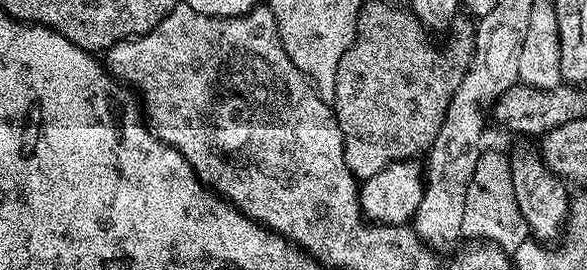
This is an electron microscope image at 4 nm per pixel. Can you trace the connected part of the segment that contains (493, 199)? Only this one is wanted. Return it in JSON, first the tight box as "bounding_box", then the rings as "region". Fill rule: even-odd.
{"bounding_box":[461,149,526,253],"region":[[[494,149],[483,150],[475,164],[475,173],[469,185],[468,205],[463,217],[461,234],[468,239],[491,243],[507,253],[514,253],[526,240],[526,226],[518,211],[514,195],[512,162],[506,154]]]}

